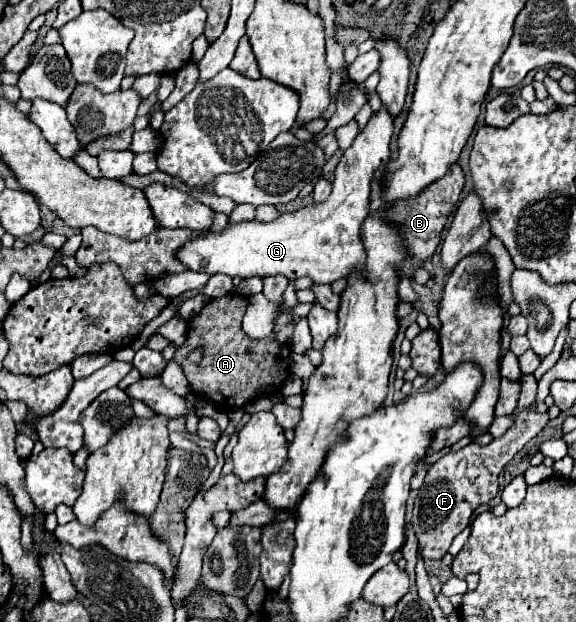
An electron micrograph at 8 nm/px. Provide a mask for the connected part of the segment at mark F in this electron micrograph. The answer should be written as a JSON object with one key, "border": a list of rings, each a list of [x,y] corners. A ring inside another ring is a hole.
{"border":[[[529,405],[515,415],[513,425],[501,439],[493,439],[485,447],[471,443],[459,451],[451,451],[427,471],[413,509],[413,529],[425,559],[441,559],[455,535],[459,535],[469,525],[471,517],[497,497],[497,479],[503,467],[527,445],[527,441],[531,441],[547,425],[547,421],[549,413],[539,413],[537,407]]]}

